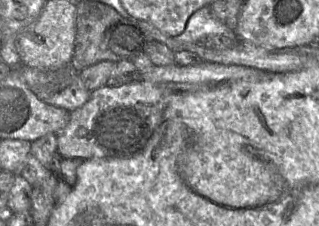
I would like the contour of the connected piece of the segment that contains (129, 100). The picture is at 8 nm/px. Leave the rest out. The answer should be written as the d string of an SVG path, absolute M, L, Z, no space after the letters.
M135 81L105 85L91 91L89 100L70 112L66 127L57 134L57 153L62 158L130 158L141 152L164 120L172 90L154 82Z

